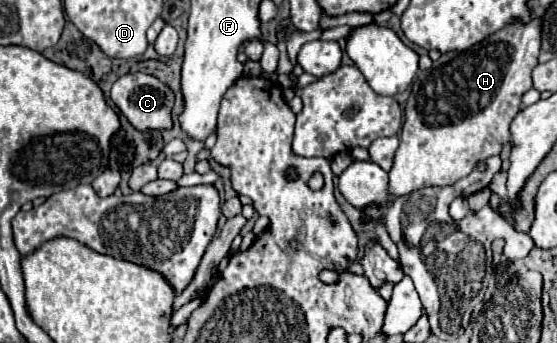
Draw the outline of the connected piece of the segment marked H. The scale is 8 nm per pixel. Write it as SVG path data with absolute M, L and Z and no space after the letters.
M533 18L531 24L511 22L481 44L471 46L467 52L441 54L429 70L419 72L405 106L405 124L399 138L401 144L389 172L389 194L403 196L423 186L451 186L469 176L477 162L499 154L503 144L511 142L509 124L521 110L523 92L531 88L531 72L537 66L539 52L541 20Z

